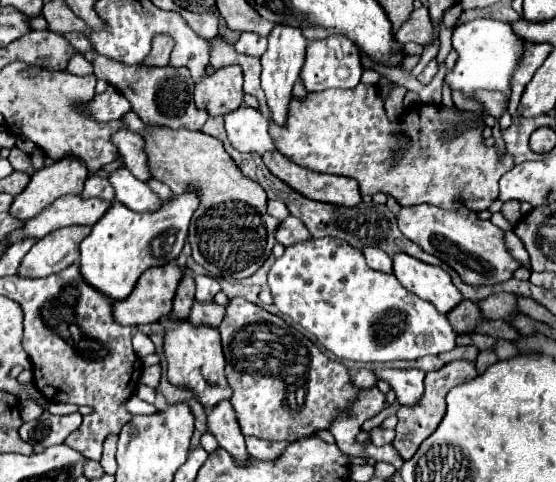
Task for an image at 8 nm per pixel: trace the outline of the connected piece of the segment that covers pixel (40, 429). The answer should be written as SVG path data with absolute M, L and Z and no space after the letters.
M44 412L40 418L32 420L32 422L24 422L20 428L20 436L34 444L40 444L44 448L48 446L56 446L62 444L70 432L74 432L82 422L82 414L74 412L74 414L66 414L66 416L56 416L50 412Z

